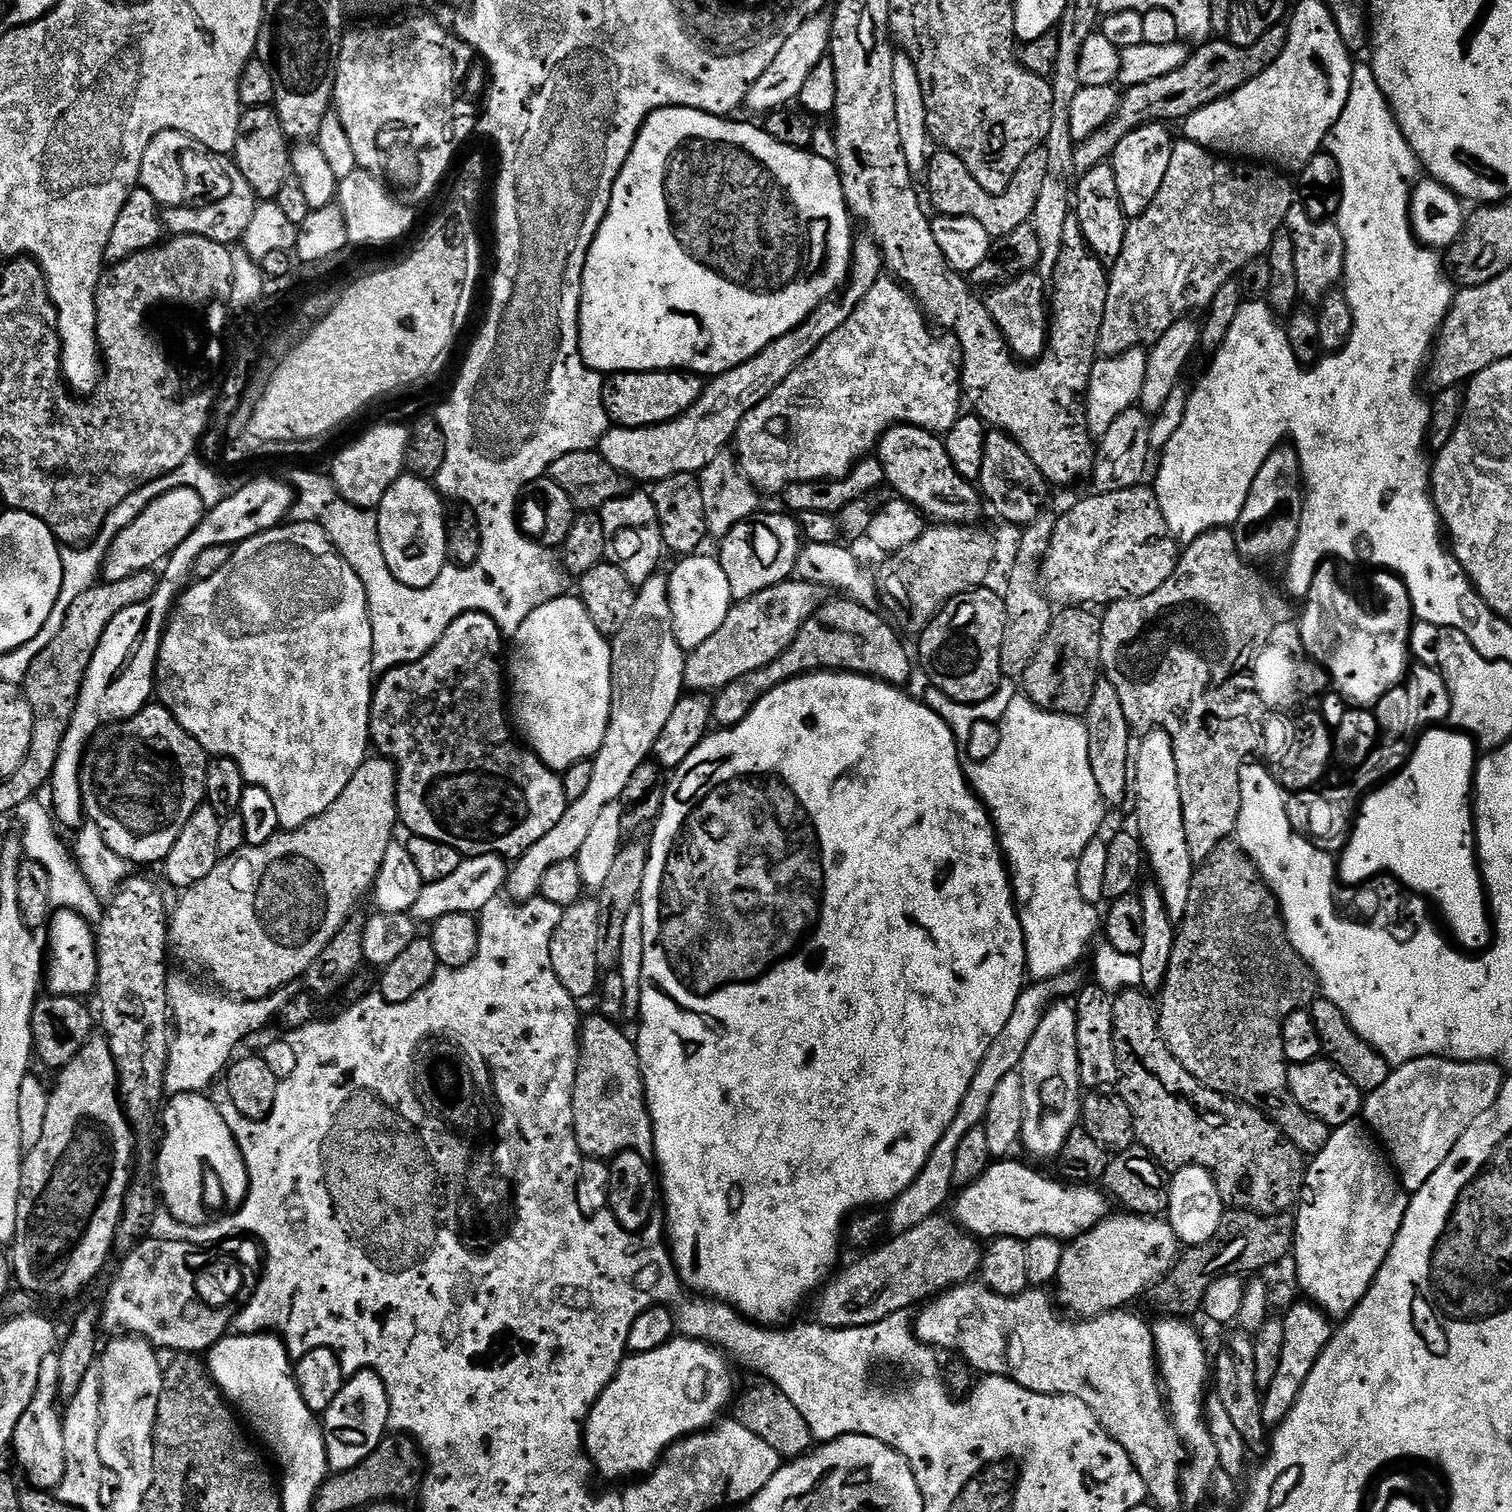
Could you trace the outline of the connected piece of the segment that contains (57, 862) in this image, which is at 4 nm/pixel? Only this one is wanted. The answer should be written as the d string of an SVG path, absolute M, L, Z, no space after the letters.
M37 798L30 802L22 802L22 806L18 806L14 813L15 819L20 819L21 834L19 833L18 839L24 846L24 855L27 859L38 862L38 866L46 866L46 874L50 874L50 898L57 909L79 912L89 922L99 921L102 902L94 894L94 890L90 890L90 882L86 882L73 849L69 845L67 848L60 841L60 836L56 833L57 821L49 805L45 801L43 804L42 801L43 799Z

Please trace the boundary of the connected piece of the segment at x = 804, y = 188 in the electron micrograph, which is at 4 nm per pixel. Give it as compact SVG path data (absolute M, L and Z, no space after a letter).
M660 108L657 112L651 112L646 118L646 122L640 127L638 138L614 182L614 190L610 198L610 206L606 210L606 218L594 238L594 242L588 251L586 266L582 274L582 298L580 299L580 353L584 359L584 364L601 374L615 374L617 372L659 372L661 370L683 370L685 372L694 372L704 378L721 376L726 370L734 370L734 366L742 366L750 358L754 358L770 342L782 338L782 334L792 332L798 325L810 318L818 306L822 306L827 300L833 299L843 289L848 273L852 270L852 245L854 235L852 236L853 217L848 210L848 203L844 200L844 191L840 185L840 174L836 171L835 163L824 156L815 156L815 151L805 150L803 148L791 148L782 146L782 142L774 142L770 134L766 134L763 127L752 124L739 124L736 118L725 118L722 116L712 116L709 112L703 112L697 108Z

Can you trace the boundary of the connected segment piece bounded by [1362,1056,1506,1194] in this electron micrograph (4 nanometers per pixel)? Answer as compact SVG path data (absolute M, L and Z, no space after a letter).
M1427 1056L1393 1067L1386 1082L1364 1096L1363 1123L1382 1145L1405 1192L1417 1192L1430 1182L1462 1134L1494 1106L1505 1079L1501 1065L1490 1060L1466 1062Z

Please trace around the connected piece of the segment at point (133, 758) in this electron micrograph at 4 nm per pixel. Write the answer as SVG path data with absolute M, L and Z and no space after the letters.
M150 702L138 714L128 720L119 720L99 732L84 754L80 767L80 789L87 819L102 834L106 846L114 850L129 865L159 865L174 850L182 826L190 822L190 814L205 803L206 770L209 753L170 714L170 710L159 702Z

